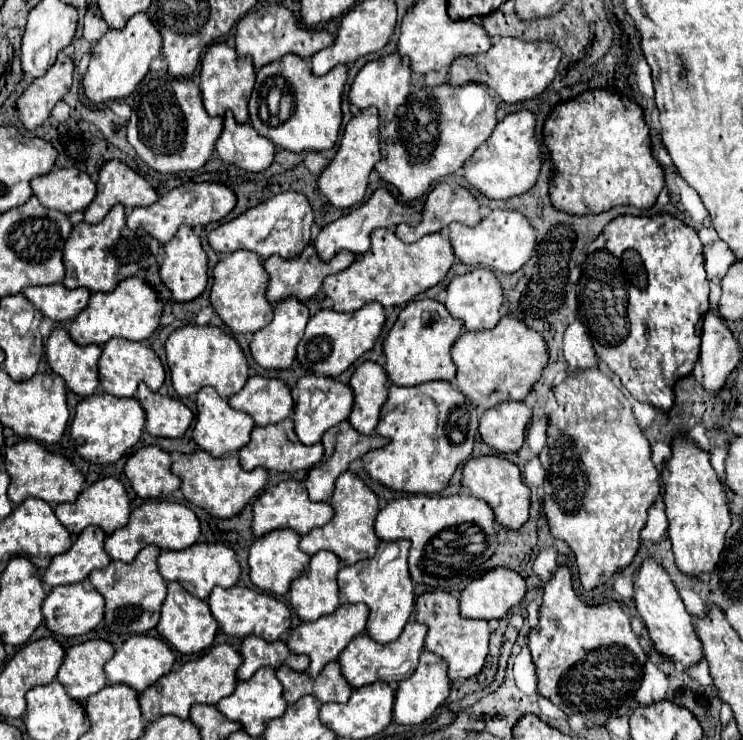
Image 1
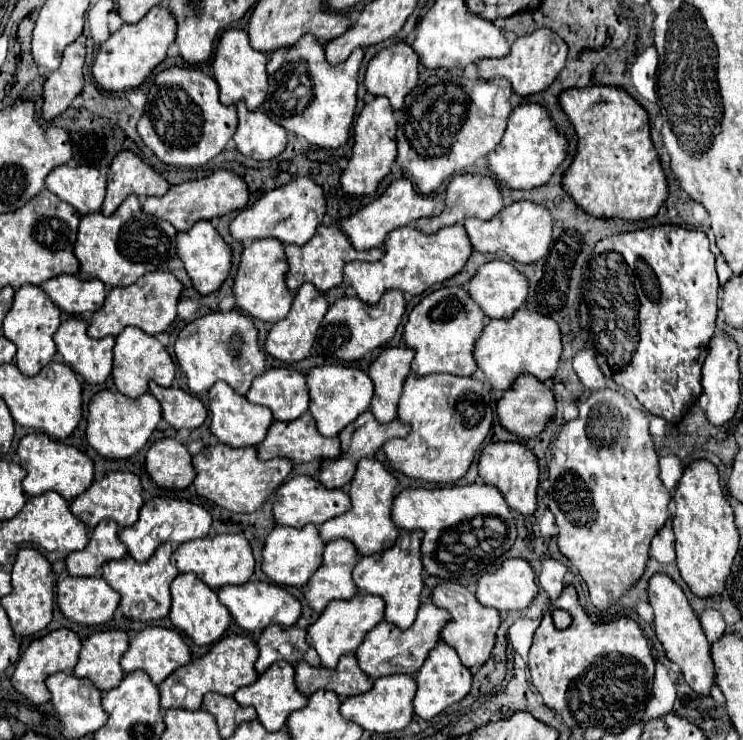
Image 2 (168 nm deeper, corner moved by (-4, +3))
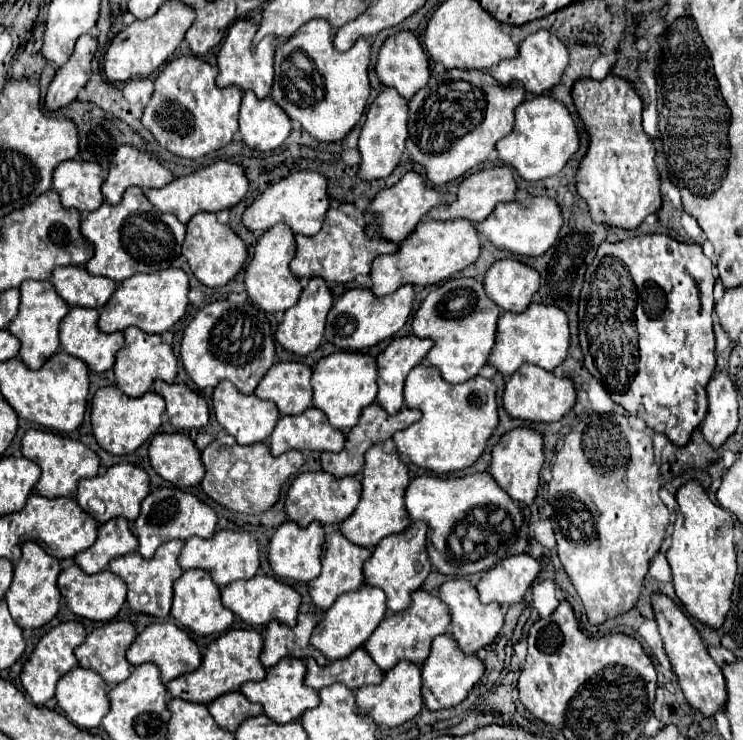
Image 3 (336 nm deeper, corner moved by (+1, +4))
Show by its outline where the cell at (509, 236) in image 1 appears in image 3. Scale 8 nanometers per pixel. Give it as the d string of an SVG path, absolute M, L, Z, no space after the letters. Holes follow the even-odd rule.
M529 196L521 202L503 202L495 206L485 222L475 224L475 230L501 250L509 250L517 256L541 256L555 242L557 232L561 230L561 210L553 198L543 196Z

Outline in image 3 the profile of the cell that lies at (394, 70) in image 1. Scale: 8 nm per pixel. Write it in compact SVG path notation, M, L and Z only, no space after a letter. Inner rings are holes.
M397 32L393 36L389 36L377 56L377 64L375 64L375 72L377 78L383 86L395 88L405 100L409 100L417 90L421 90L423 86L427 86L429 80L429 58L421 46L421 42L417 40L417 36L413 32Z

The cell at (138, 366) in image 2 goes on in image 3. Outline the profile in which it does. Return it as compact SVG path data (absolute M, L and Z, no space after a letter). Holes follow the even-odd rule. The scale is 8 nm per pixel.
M127 328L125 332L125 344L123 348L117 352L115 356L115 382L117 388L121 392L125 392L127 396L141 396L145 394L151 384L155 380L163 380L163 382L173 382L175 374L177 374L177 358L173 354L173 348L165 342L161 342L159 334L147 334L139 328Z

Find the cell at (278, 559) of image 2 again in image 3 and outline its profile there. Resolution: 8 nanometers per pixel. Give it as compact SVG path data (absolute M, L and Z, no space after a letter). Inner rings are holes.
M285 520L275 534L271 536L269 542L269 566L271 570L283 578L283 580L293 580L293 582L311 582L313 578L317 578L321 574L321 550L323 550L323 526L313 522L307 528L299 528L297 524L293 524L291 520Z

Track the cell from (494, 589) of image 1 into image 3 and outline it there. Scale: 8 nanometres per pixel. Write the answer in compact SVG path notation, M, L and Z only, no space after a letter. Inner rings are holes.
M529 554L509 556L481 576L477 582L479 600L485 604L497 602L501 606L519 604L539 570L539 562Z

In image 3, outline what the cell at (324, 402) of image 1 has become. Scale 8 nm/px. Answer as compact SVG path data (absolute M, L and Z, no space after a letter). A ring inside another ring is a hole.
M361 352L329 354L313 366L313 376L311 376L313 406L327 416L333 428L339 428L345 432L353 428L353 424L357 424L361 410L375 402L375 394L377 394L375 378L377 378L375 358Z

